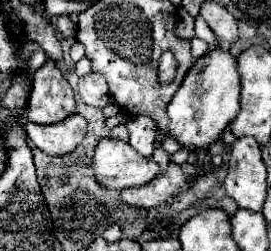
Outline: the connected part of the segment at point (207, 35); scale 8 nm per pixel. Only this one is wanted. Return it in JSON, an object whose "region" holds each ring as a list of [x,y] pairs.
{"region":[[[196,18],[196,38],[200,38],[200,40],[204,40],[206,44],[210,44],[212,48],[218,48],[220,46],[220,42],[218,42],[218,38],[216,38],[216,34],[210,30],[210,26],[204,22],[204,18]]]}

